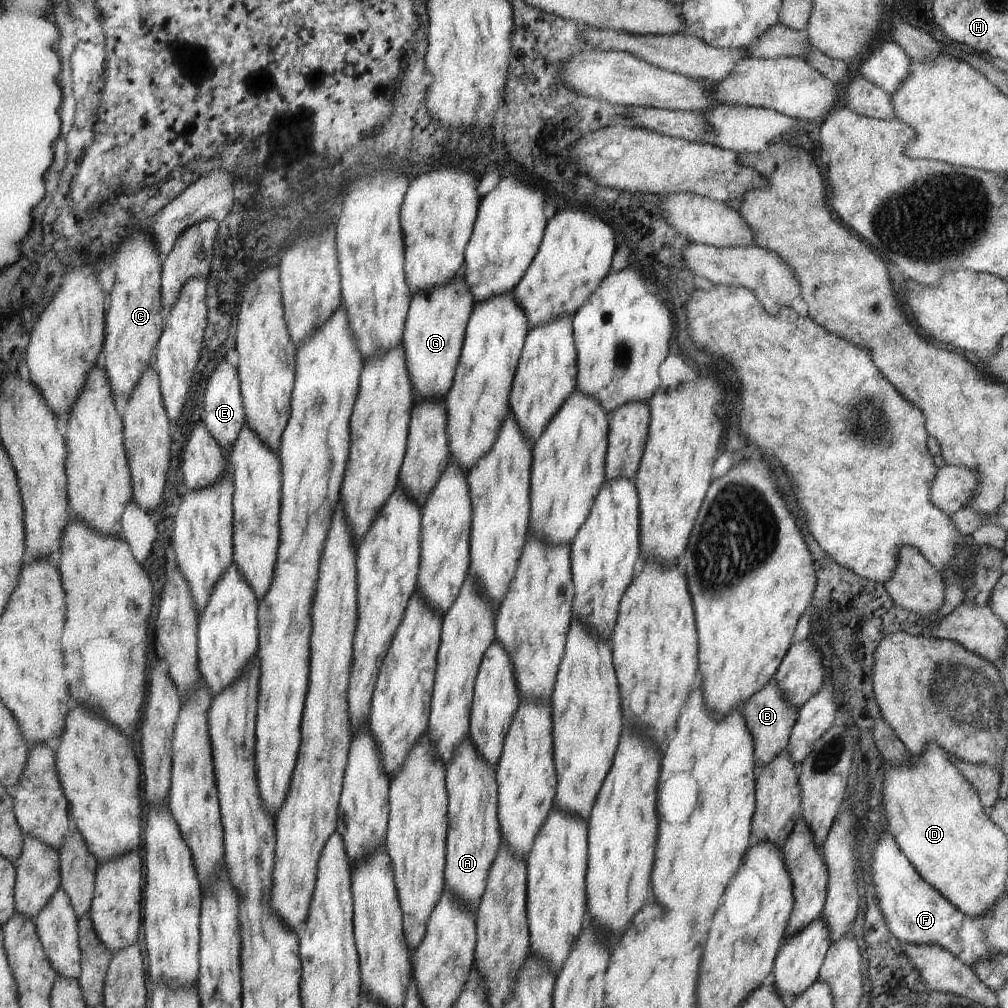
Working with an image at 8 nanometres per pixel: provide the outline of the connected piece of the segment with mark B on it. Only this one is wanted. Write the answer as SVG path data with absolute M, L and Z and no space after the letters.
M771 680L759 692L744 701L738 710L745 719L746 729L753 739L753 755L757 770L768 765L786 748L794 720L796 719L797 709L793 709L783 700L783 697L776 690L776 684Z

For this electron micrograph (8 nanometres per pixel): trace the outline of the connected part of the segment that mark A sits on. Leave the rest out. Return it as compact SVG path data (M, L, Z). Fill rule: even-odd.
M469 736L458 749L446 772L446 787L450 795L450 822L446 840L446 886L455 899L459 899L474 913L478 912L482 898L486 896L490 872L503 842L498 817L499 789L496 770L497 767L490 765L476 751Z

